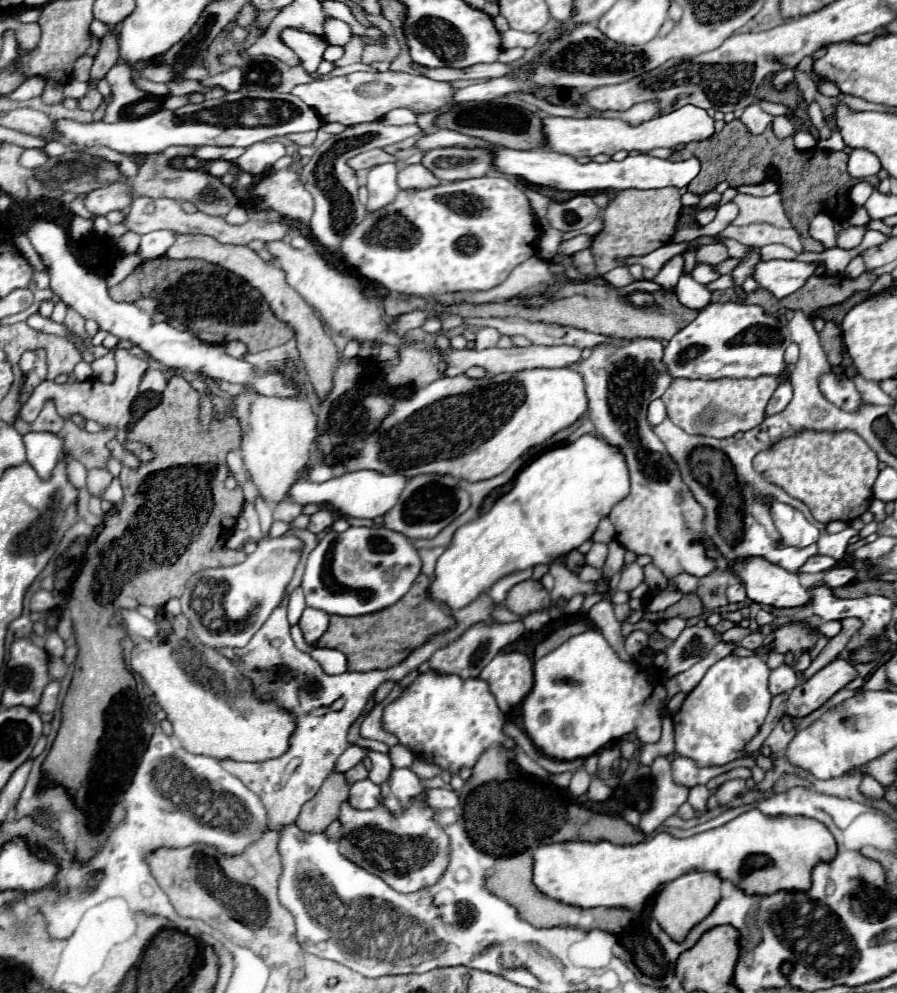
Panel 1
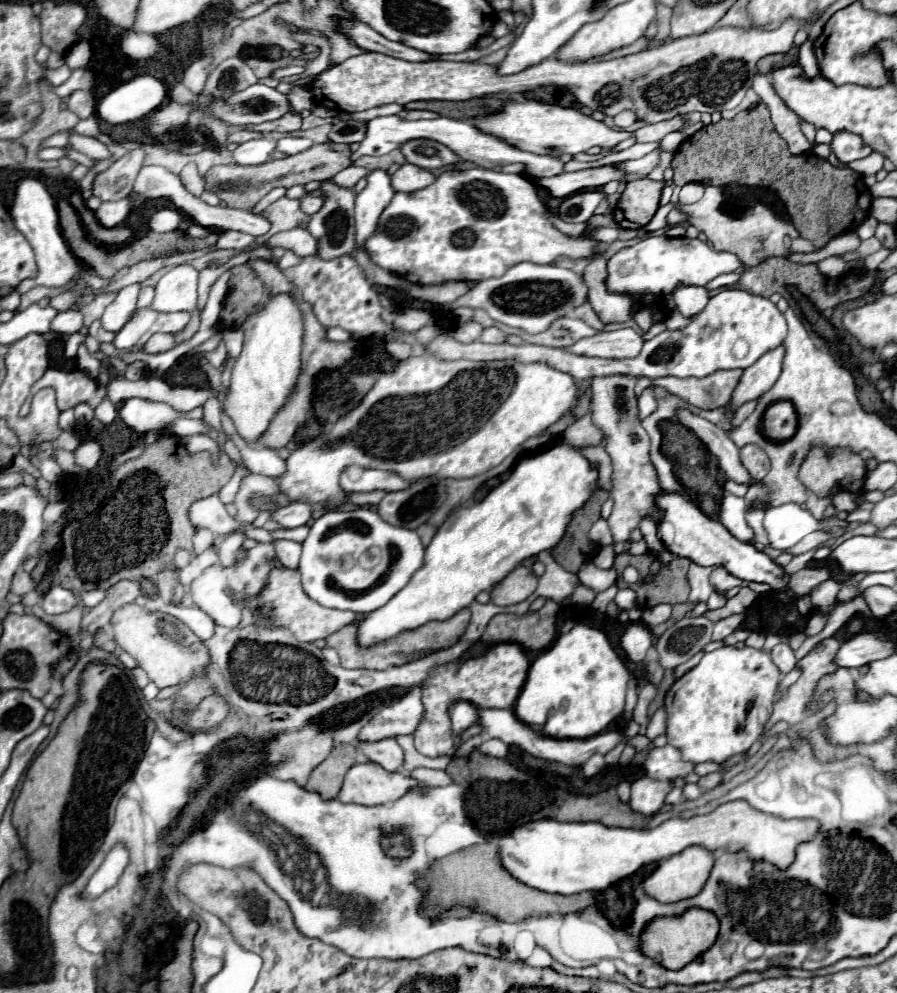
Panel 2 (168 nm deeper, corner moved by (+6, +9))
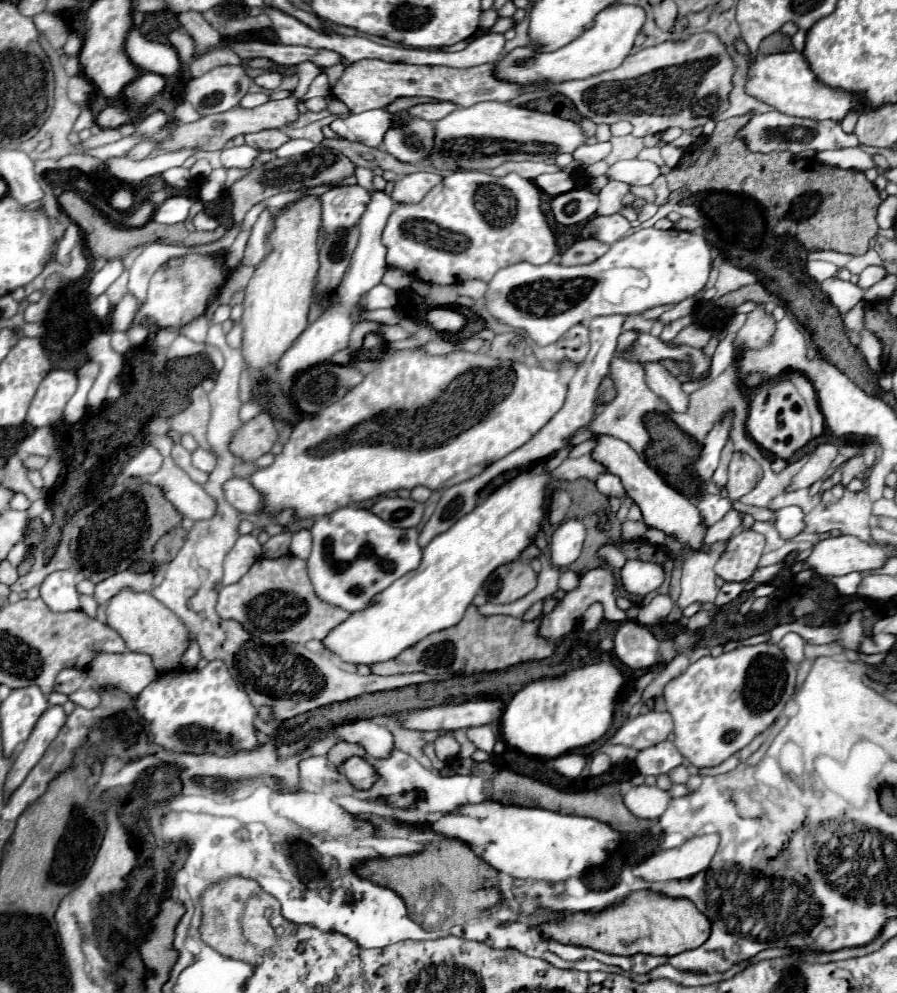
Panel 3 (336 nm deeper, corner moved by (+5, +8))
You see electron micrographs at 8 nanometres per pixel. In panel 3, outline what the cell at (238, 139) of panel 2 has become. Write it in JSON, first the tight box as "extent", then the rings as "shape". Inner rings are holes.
{"extent":[245,129,289,151],"shape":[[[265,129],[259,133],[245,135],[245,141],[247,141],[247,145],[251,145],[257,151],[275,151],[283,143],[287,143],[289,137],[281,129]]]}

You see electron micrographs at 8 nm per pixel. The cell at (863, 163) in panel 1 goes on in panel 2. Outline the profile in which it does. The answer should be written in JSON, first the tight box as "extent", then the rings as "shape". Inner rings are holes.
{"extent":[830,132,872,164],"shape":[[[850,132],[834,134],[834,140],[832,140],[830,148],[836,154],[836,158],[844,164],[866,158],[872,152],[872,148],[868,144],[864,144],[864,140],[860,136],[850,134]]]}

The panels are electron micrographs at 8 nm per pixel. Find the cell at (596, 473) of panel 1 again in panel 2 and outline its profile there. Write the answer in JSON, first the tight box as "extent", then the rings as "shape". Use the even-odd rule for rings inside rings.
{"extent":[358,440,598,646],"shape":[[[560,440],[546,452],[524,456],[516,462],[508,480],[498,484],[478,506],[462,506],[446,518],[426,548],[424,566],[386,606],[370,612],[360,622],[358,644],[370,646],[388,640],[424,622],[450,618],[470,606],[482,590],[496,586],[522,560],[554,548],[564,538],[574,512],[596,490],[598,466],[582,454],[580,446]]]}

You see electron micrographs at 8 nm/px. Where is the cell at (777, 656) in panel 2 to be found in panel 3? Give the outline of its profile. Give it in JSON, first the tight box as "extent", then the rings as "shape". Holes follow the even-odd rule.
{"extent":[779,633,805,663],"shape":[[[787,633],[781,641],[779,641],[779,647],[781,651],[785,653],[785,657],[793,663],[801,663],[805,657],[803,657],[803,647],[805,647],[805,639],[797,633]]]}

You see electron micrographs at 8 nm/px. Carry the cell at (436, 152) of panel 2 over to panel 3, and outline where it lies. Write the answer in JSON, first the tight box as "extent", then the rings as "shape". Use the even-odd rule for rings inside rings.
{"extent":[381,111,433,161],"shape":[[[407,111],[393,115],[395,125],[387,129],[381,151],[387,151],[399,161],[425,161],[433,147],[433,123],[413,117]]]}

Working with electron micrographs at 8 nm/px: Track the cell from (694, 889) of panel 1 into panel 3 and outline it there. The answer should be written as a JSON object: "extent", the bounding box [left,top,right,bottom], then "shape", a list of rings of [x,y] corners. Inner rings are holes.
{"extent":[631,835,719,881],"shape":[[[697,835],[687,839],[675,849],[657,849],[645,861],[631,865],[633,875],[645,881],[665,881],[665,879],[687,879],[697,871],[709,867],[719,845],[719,835]]]}

